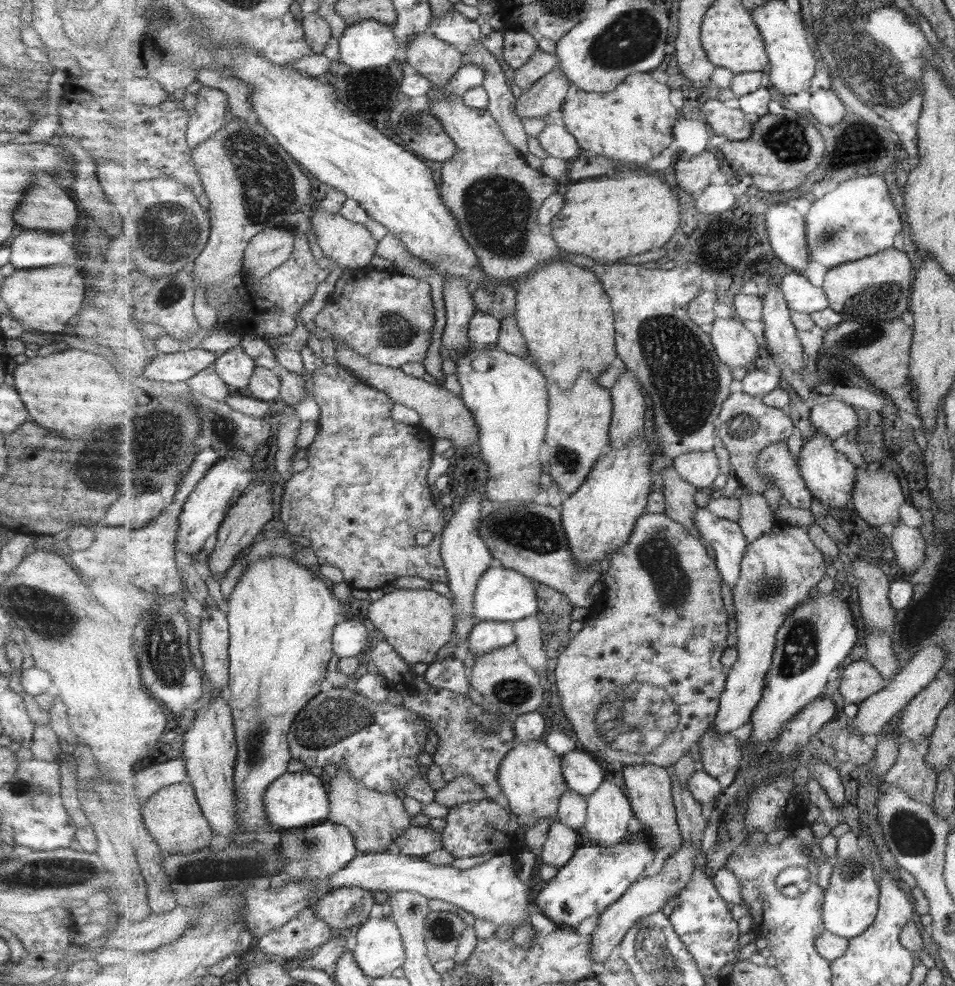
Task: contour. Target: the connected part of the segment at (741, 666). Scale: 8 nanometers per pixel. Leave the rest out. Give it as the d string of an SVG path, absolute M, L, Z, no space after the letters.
M778 520L773 530L751 542L741 565L741 576L732 589L737 630L739 660L728 670L725 691L713 729L729 734L751 720L755 708L763 701L779 630L799 605L809 601L811 588L827 576L827 557L813 544L809 527L793 526Z

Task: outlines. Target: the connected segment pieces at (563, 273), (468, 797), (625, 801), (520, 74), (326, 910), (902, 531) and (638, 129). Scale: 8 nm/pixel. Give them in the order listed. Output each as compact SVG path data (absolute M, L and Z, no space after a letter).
M557 260L537 268L536 272L525 276L515 284L517 286L517 312L501 320L501 332L495 345L501 350L521 356L531 363L529 350L537 360L537 367L543 371L548 380L555 382L561 390L575 386L581 372L591 372L593 378L599 378L611 365L618 362L616 346L616 320L611 297L599 276L583 266L573 262Z
M459 776L455 780L447 781L447 784L437 790L436 802L447 809L463 804L463 802L482 801L487 799L487 792L481 784L477 784L471 776Z
M605 780L601 784L601 788L588 797L588 817L585 823L587 836L590 844L593 846L617 846L621 844L625 838L629 838L629 828L632 822L631 818L635 818L634 808L629 800L629 796L625 796L623 788L619 788L619 784L615 784L613 780Z
M537 50L525 66L516 70L514 84L523 91L529 91L537 81L559 67L560 61L556 54Z
M357 886L332 890L316 904L316 914L336 931L362 925L375 906L373 893Z
M899 520L890 538L898 568L901 572L915 574L925 563L925 550L927 550L927 544L921 536L919 527L907 526L903 520Z
M645 72L627 76L617 89L605 94L585 92L572 84L561 108L561 118L583 150L594 151L617 163L647 166L655 156L674 144L673 130L682 112L671 102L671 90Z

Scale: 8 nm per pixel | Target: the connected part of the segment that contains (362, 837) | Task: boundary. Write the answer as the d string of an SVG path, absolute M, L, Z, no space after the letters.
M336 765L333 778L327 778L330 795L331 822L347 826L353 833L358 849L371 854L389 854L396 852L397 838L403 836L407 828L411 828L411 816L403 806L403 800L395 792L377 792L357 782L345 766Z

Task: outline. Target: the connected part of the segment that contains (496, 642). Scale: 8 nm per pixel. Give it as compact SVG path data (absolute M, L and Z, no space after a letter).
M483 620L471 630L468 646L475 657L483 656L491 650L509 646L516 641L514 622L499 622L499 620Z

